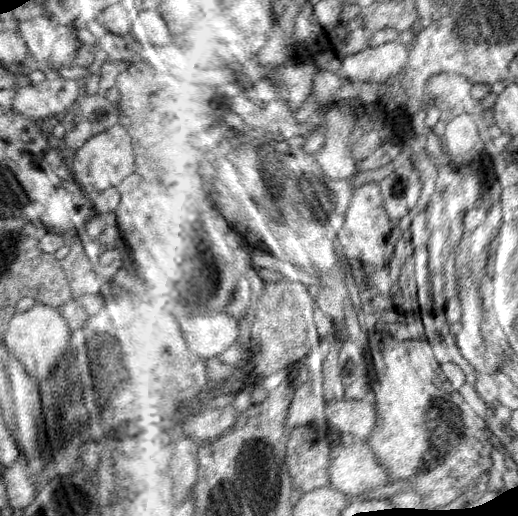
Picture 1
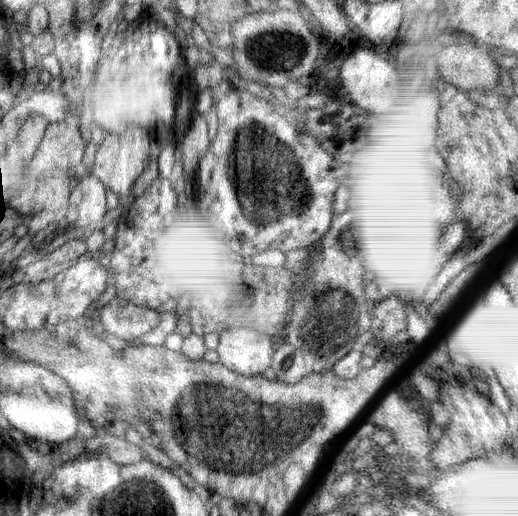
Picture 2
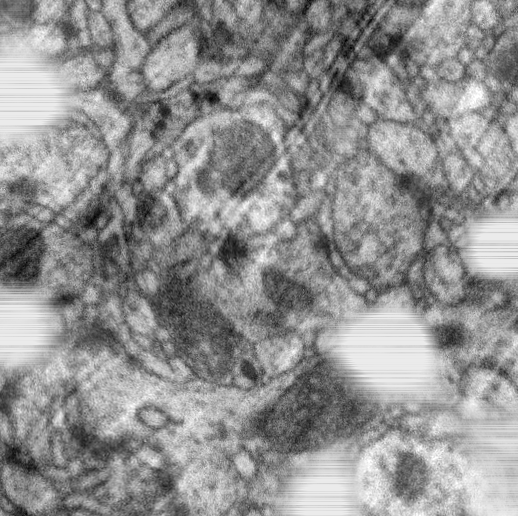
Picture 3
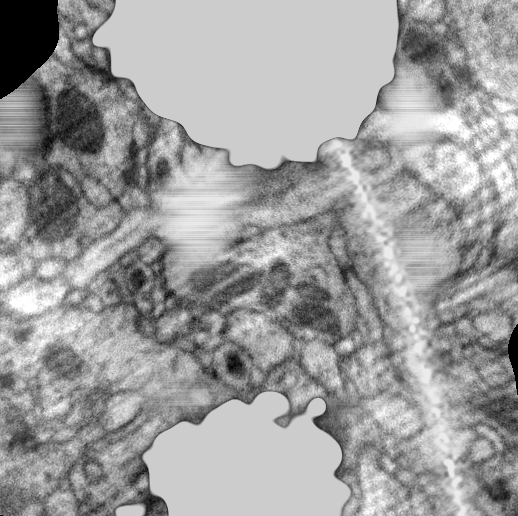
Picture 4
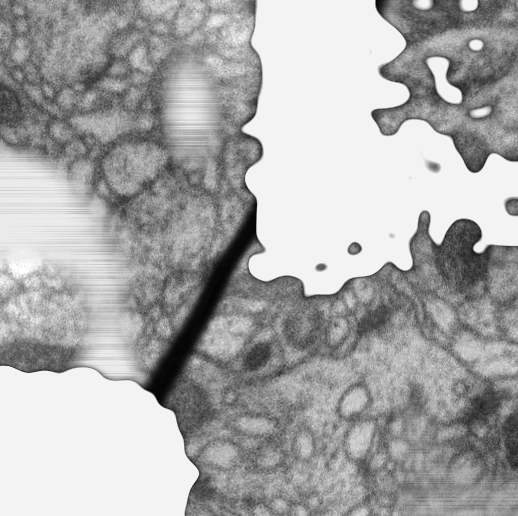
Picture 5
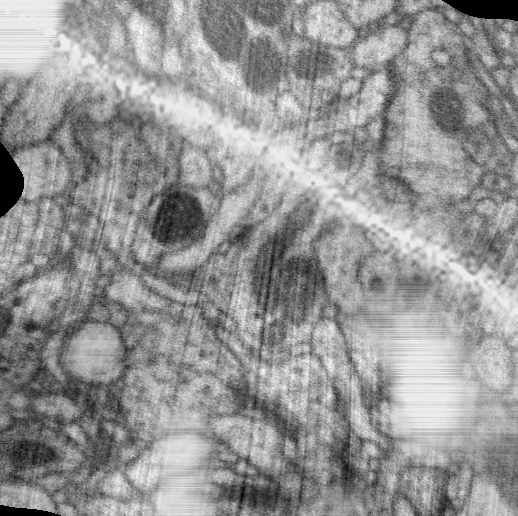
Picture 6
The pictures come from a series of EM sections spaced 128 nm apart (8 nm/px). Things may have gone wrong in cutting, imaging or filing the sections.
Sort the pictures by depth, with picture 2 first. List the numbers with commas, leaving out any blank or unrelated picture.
2, 3, 5, 4, 6, 1

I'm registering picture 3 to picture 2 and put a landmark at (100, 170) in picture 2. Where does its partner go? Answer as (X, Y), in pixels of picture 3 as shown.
(437, 158)

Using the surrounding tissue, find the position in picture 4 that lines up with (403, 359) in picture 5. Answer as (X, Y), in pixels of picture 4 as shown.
(87, 335)

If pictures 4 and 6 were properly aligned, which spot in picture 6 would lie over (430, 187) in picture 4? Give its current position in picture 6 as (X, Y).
(117, 353)

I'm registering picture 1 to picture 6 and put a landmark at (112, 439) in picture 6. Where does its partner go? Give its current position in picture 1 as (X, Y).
(103, 68)

